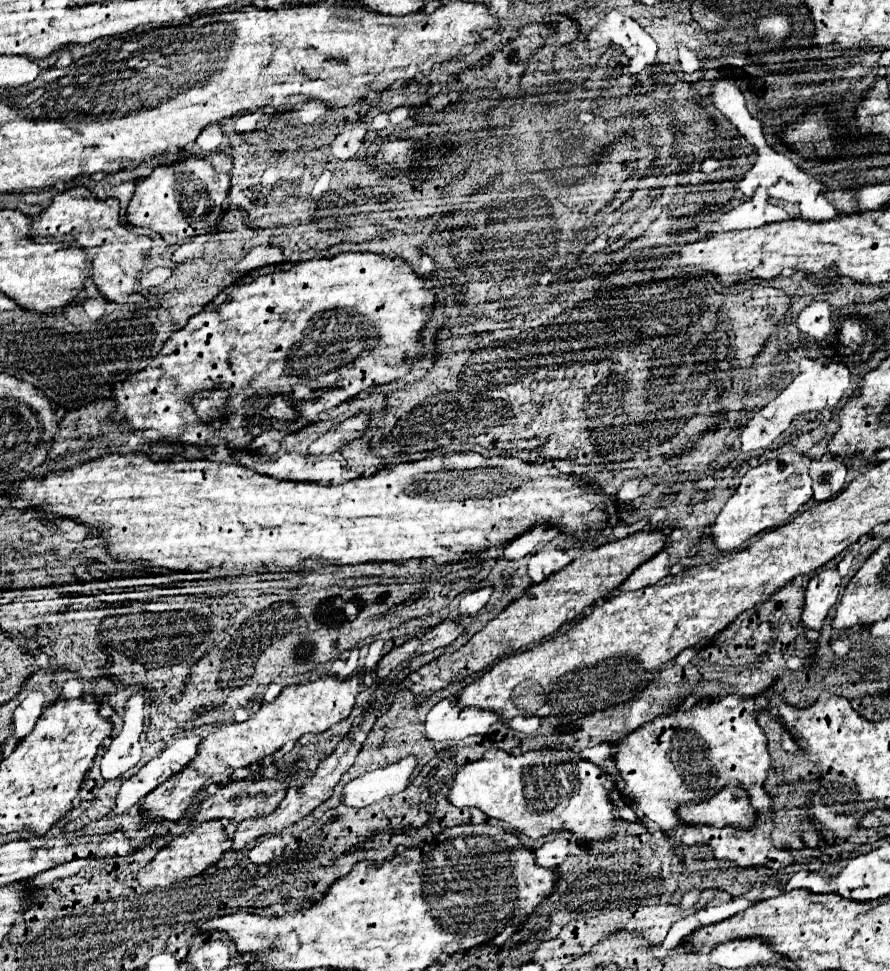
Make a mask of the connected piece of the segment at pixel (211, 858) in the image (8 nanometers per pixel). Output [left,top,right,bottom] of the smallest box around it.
[138,820,226,890]

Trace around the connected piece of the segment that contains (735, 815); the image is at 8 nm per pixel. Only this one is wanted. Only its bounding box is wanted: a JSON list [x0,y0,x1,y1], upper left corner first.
[676,782,758,828]

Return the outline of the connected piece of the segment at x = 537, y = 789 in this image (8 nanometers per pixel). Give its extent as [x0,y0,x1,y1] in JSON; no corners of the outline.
[448,748,616,840]

